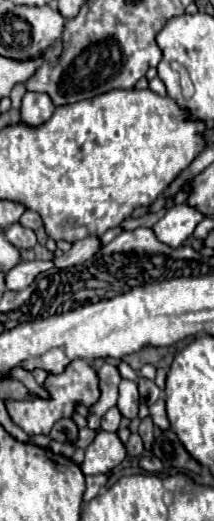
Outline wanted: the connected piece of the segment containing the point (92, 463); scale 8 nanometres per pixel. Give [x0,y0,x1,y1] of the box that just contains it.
[81,431,127,475]

